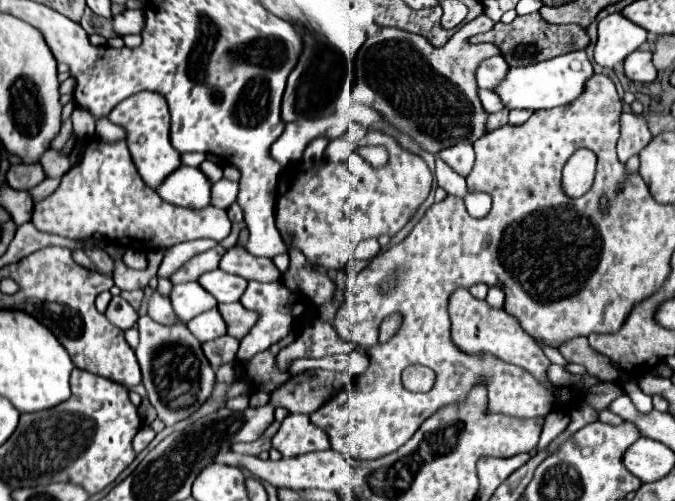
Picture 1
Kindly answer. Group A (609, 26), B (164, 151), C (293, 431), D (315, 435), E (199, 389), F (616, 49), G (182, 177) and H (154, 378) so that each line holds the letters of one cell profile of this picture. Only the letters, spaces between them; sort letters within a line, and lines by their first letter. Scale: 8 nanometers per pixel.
A F
B
C D
E H
G

